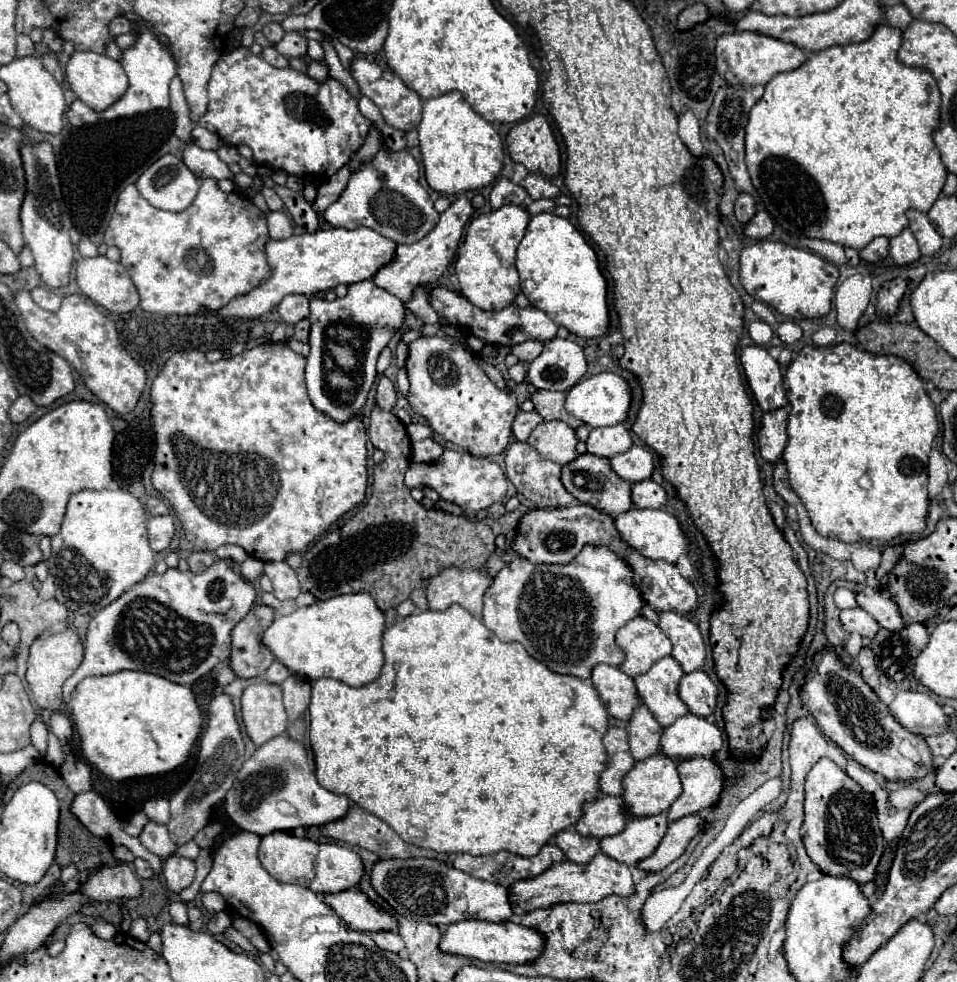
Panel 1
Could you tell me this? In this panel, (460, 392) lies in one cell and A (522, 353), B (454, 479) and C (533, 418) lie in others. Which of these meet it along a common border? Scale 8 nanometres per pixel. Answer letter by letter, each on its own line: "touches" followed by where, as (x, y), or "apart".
A: apart
B: touches (472, 453)
C: touches (512, 424)

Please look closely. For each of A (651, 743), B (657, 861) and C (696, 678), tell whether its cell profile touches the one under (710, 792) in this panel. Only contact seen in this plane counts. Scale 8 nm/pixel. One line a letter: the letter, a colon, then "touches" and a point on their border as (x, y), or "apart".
A: apart
B: touches (684, 815)
C: apart

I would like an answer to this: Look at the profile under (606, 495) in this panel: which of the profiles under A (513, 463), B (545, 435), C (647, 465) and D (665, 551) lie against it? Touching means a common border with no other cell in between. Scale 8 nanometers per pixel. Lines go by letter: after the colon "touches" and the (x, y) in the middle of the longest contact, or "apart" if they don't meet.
A: touches (566, 488)
B: touches (571, 461)
C: touches (616, 473)
D: touches (624, 512)

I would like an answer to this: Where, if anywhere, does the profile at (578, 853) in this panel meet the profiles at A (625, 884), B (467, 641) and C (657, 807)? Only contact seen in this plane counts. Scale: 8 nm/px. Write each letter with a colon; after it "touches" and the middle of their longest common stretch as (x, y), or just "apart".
A: touches (581, 863)
B: touches (561, 831)
C: apart

